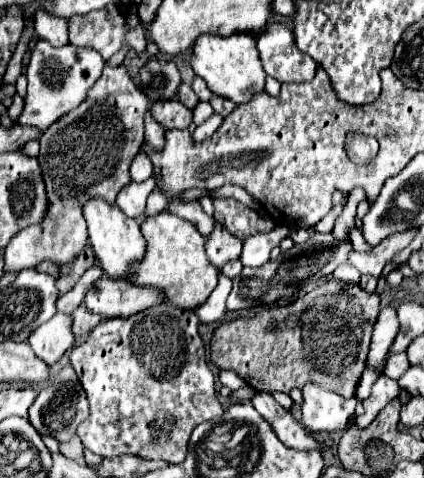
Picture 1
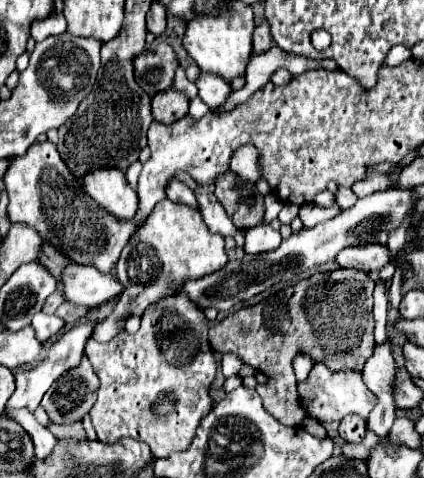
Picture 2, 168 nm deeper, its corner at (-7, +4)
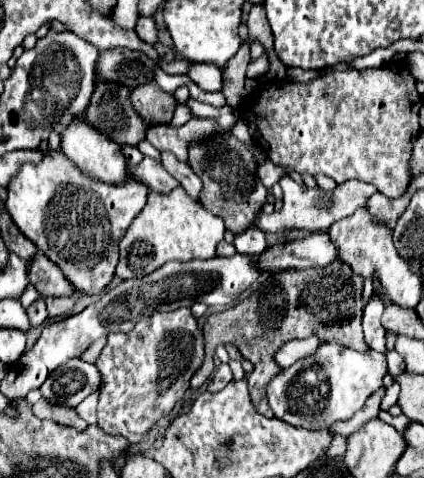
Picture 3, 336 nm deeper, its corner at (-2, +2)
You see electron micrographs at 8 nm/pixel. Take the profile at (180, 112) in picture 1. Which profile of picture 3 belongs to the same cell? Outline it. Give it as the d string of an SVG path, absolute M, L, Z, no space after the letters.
M145 85L133 91L131 103L135 111L143 117L147 125L165 125L173 119L177 101L171 93L159 89L157 85Z

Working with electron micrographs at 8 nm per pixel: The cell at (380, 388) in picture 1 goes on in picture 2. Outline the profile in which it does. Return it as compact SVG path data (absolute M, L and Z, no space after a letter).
M348 415L348 419L340 423L340 437L344 441L360 441L364 435L366 435L366 423L358 415Z

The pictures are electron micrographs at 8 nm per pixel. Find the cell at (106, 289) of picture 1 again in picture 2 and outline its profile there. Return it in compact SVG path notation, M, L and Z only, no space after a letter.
M70 263L62 271L64 299L74 305L98 307L122 293L122 285L110 273L102 273L90 265Z

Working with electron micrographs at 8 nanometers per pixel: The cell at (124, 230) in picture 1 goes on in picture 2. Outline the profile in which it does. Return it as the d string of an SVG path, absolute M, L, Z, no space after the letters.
M96 167L82 177L86 193L104 209L108 209L118 219L134 217L138 209L138 195L130 187L126 175L116 171L116 167Z

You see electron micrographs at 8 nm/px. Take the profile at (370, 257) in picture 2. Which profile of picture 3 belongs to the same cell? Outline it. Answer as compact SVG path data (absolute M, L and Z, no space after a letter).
M313 233L299 237L285 247L269 247L261 261L263 269L307 269L307 267L325 267L339 259L337 245L329 233Z

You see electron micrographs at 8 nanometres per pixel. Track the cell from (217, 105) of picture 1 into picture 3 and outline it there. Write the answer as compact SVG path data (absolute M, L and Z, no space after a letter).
M263 55L259 61L251 61L251 65L247 69L247 79L255 79L259 75L265 75L267 73L267 67L269 67L267 55Z

